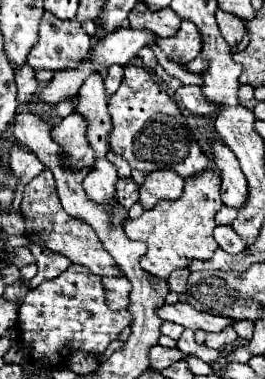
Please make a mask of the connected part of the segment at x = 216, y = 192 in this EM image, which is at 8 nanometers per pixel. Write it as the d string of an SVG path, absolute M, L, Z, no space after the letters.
M202 171L186 179L186 187L180 199L156 203L154 209L146 209L138 219L124 221L124 233L128 239L140 239L148 245L146 255L140 259L144 271L158 279L168 279L174 269L184 269L194 259L208 260L218 249L212 237L214 215L222 207L220 177L214 171Z

